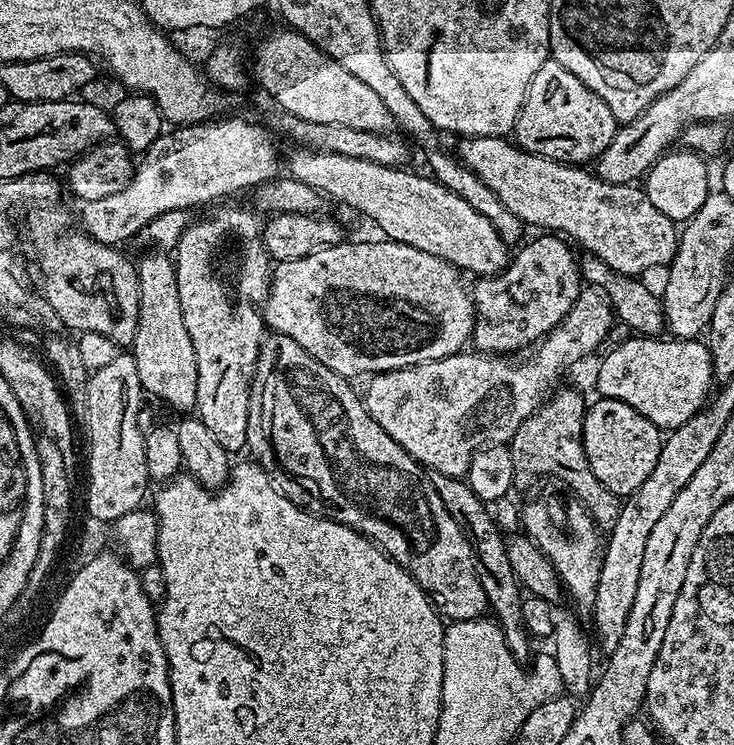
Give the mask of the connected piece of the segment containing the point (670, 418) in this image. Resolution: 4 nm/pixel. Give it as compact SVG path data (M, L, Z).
M696 338L631 339L622 341L601 362L596 372L597 393L609 400L626 402L661 430L682 426L704 407L713 391L714 361L707 343Z

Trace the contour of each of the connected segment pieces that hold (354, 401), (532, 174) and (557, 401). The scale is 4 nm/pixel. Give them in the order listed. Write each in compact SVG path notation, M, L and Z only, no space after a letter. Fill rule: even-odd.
M276 334L276 352L270 354L262 354L262 360L256 360L256 372L258 378L252 378L252 393L250 394L250 414L248 415L248 442L246 445L247 451L253 452L255 459L258 461L261 468L272 477L275 485L280 492L286 497L293 500L300 508L305 508L307 512L312 512L315 516L324 516L327 520L334 520L339 524L345 524L354 529L355 532L360 532L367 536L384 528L396 530L404 540L408 550L416 556L416 558L424 558L424 554L428 554L428 550L438 550L438 528L442 526L442 514L447 514L446 506L442 506L442 498L438 498L435 487L423 476L421 465L416 462L402 446L398 444L386 431L374 422L374 418L370 416L364 408L364 401L351 388L353 386L347 379L339 376L334 370L328 369L311 356L309 352L298 345L298 350L280 350L280 335Z
M473 136L464 138L460 143L459 163L482 181L525 226L533 224L536 230L547 230L552 234L563 234L569 241L577 240L585 253L597 256L606 266L622 276L639 277L640 272L651 268L663 269L672 263L676 253L678 228L673 220L666 218L662 210L654 210L654 202L635 183L615 184L601 179L587 167L574 164L560 164L545 156L533 156L521 150L515 143L498 136Z
M562 388L553 391L540 408L518 427L510 443L512 470L519 479L521 476L522 481L532 482L532 464L536 464L542 478L553 476L554 479L561 480L567 487L565 489L576 497L582 486L594 490L598 482L590 482L592 478L584 470L588 460L584 449L586 400L574 389Z

